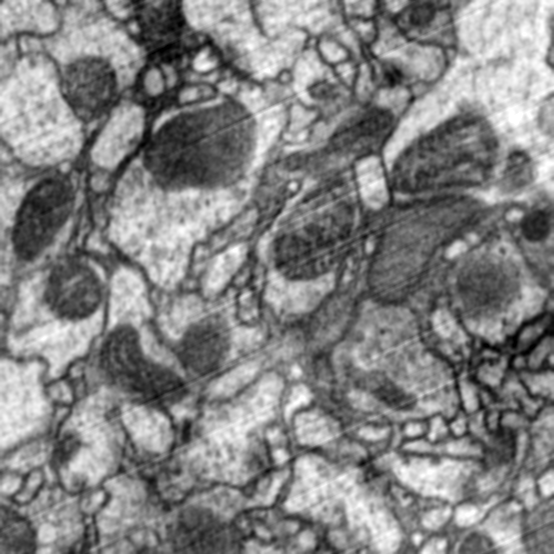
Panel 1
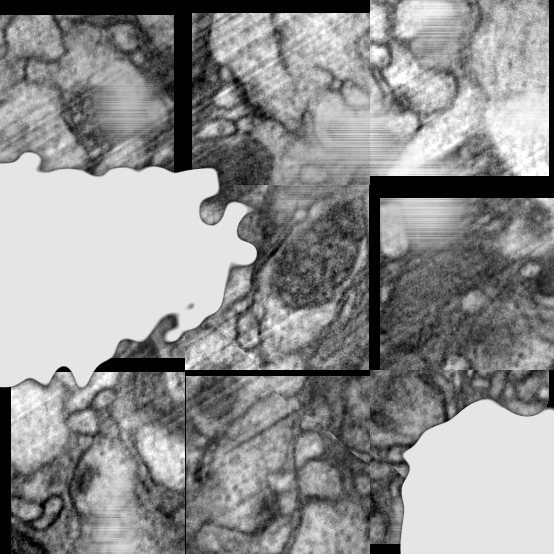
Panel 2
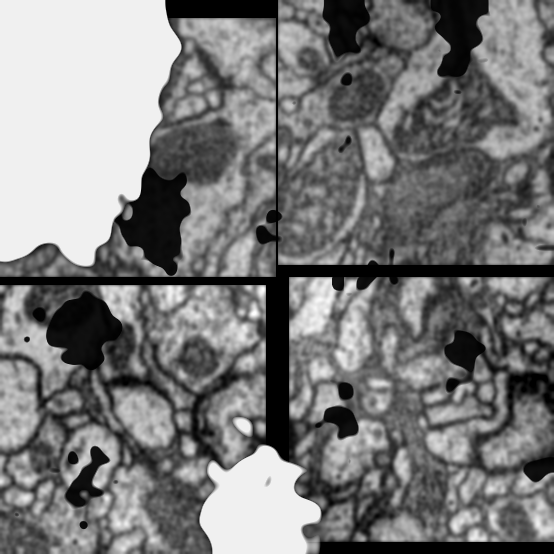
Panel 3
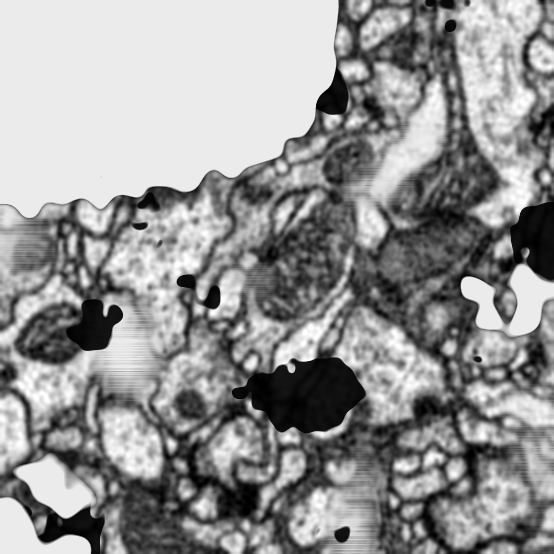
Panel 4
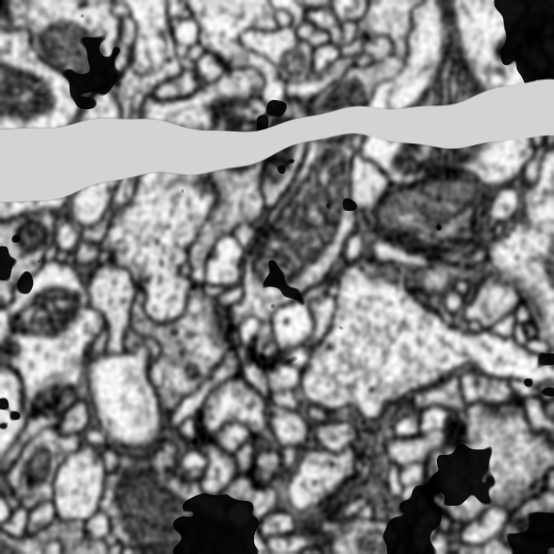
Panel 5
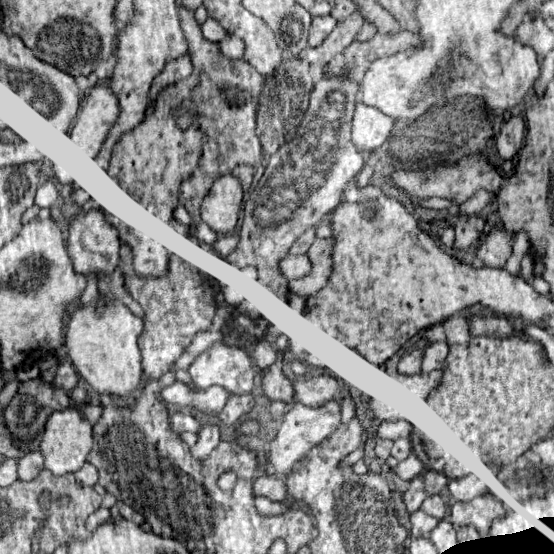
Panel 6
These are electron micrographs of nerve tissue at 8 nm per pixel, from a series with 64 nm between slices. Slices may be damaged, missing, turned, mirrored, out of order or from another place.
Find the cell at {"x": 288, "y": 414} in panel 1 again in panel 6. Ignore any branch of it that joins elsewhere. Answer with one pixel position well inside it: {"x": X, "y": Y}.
{"x": 264, "y": 356}

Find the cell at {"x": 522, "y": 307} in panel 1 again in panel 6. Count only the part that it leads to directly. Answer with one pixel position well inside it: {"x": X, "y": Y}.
{"x": 497, "y": 249}

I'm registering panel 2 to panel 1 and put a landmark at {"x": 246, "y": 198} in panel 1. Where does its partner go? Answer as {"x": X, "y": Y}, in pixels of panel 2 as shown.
{"x": 253, "y": 223}

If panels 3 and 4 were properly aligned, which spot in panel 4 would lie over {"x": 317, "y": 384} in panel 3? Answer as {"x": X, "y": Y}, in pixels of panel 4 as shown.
{"x": 288, "y": 451}

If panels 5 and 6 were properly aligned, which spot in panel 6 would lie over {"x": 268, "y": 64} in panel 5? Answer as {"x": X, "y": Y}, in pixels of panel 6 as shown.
{"x": 270, "y": 29}

